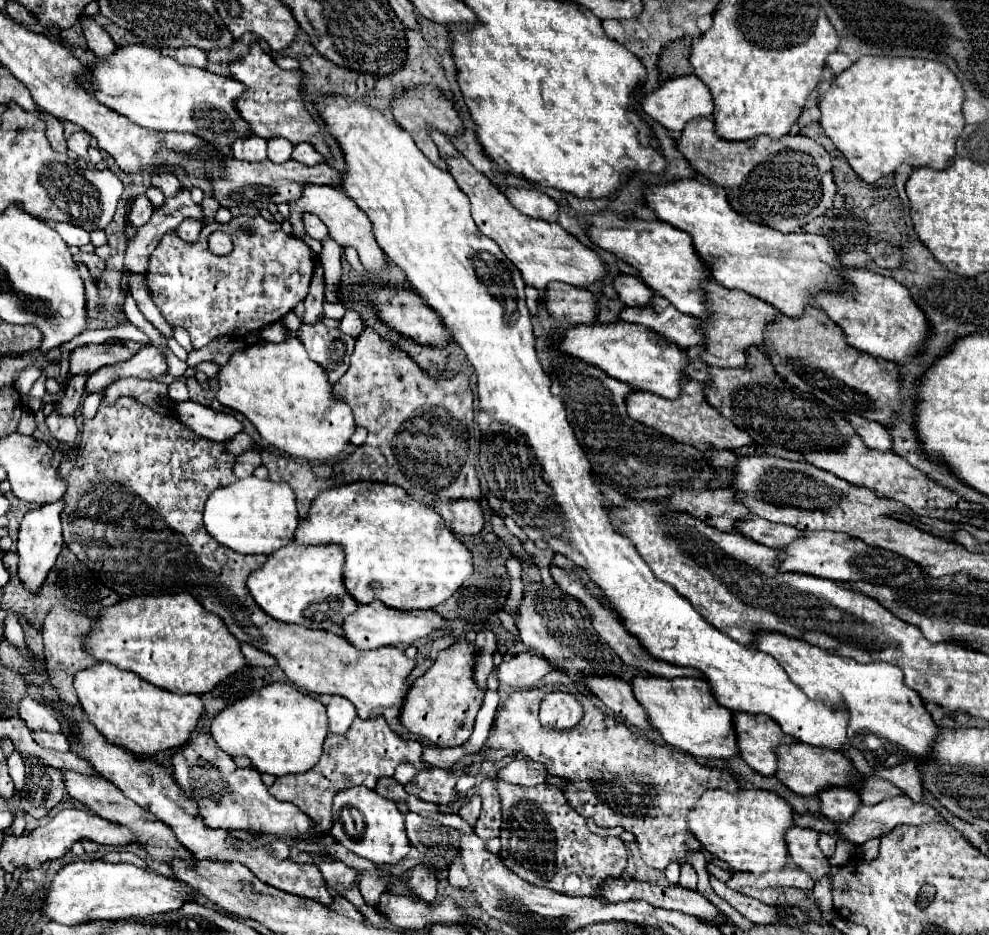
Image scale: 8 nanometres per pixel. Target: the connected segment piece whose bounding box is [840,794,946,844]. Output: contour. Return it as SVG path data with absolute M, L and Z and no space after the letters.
M896 796L896 798L888 798L888 800L882 800L880 804L876 806L862 806L856 814L854 814L854 820L848 820L848 822L840 822L840 834L844 834L850 842L854 844L864 844L866 840L870 838L878 838L886 832L892 832L896 826L900 824L928 824L928 822L938 822L938 824L946 824L946 820L942 818L942 814L932 808L930 804L926 802L912 802L908 796Z

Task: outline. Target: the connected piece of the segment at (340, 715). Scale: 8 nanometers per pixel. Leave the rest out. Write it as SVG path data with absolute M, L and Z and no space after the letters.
M332 696L326 710L328 710L328 720L330 720L330 732L346 734L354 722L354 718L356 718L354 704L346 698Z

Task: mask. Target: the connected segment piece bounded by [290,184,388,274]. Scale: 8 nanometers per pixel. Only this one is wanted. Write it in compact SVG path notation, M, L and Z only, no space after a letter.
M308 184L306 190L304 190L304 194L302 194L302 200L292 202L292 204L290 204L290 210L292 210L290 224L292 224L295 237L303 240L303 214L304 212L314 212L314 214L328 226L328 232L330 232L330 238L332 238L332 240L336 240L342 248L352 246L352 248L358 252L360 262L362 262L362 266L364 266L368 272L382 274L382 272L388 270L386 254L382 252L380 244L376 242L376 236L374 236L374 232L372 232L370 218L368 218L368 216L354 204L354 200L350 200L342 190L336 190L336 188L332 188L332 186L314 186L314 184Z

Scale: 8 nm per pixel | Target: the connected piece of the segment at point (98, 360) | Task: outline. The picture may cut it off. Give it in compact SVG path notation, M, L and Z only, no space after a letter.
M122 340L118 344L88 344L70 352L70 374L96 372L102 366L130 360L142 347L138 342Z

